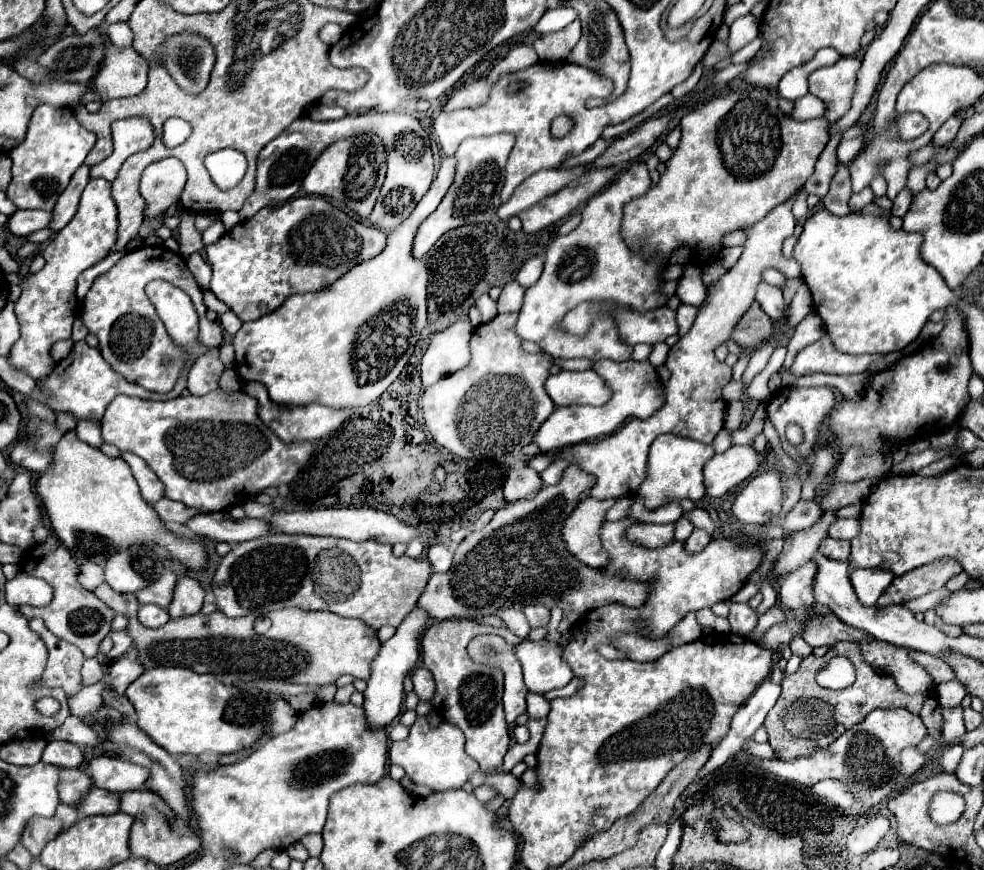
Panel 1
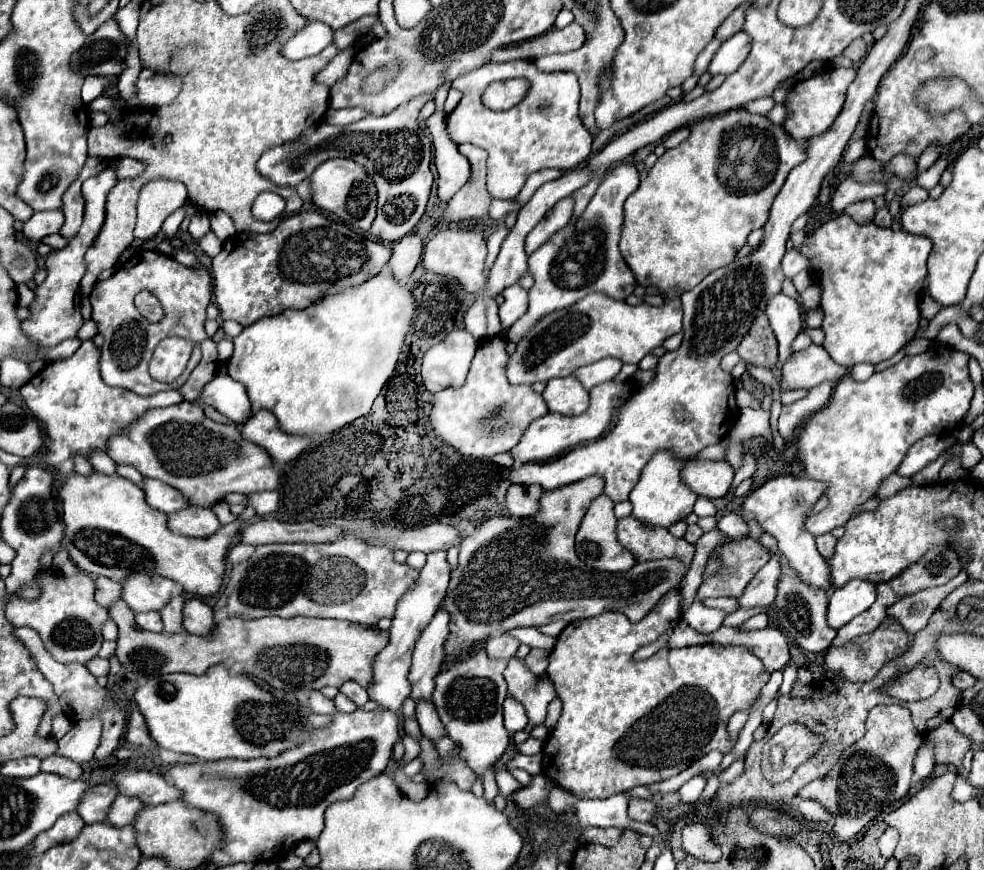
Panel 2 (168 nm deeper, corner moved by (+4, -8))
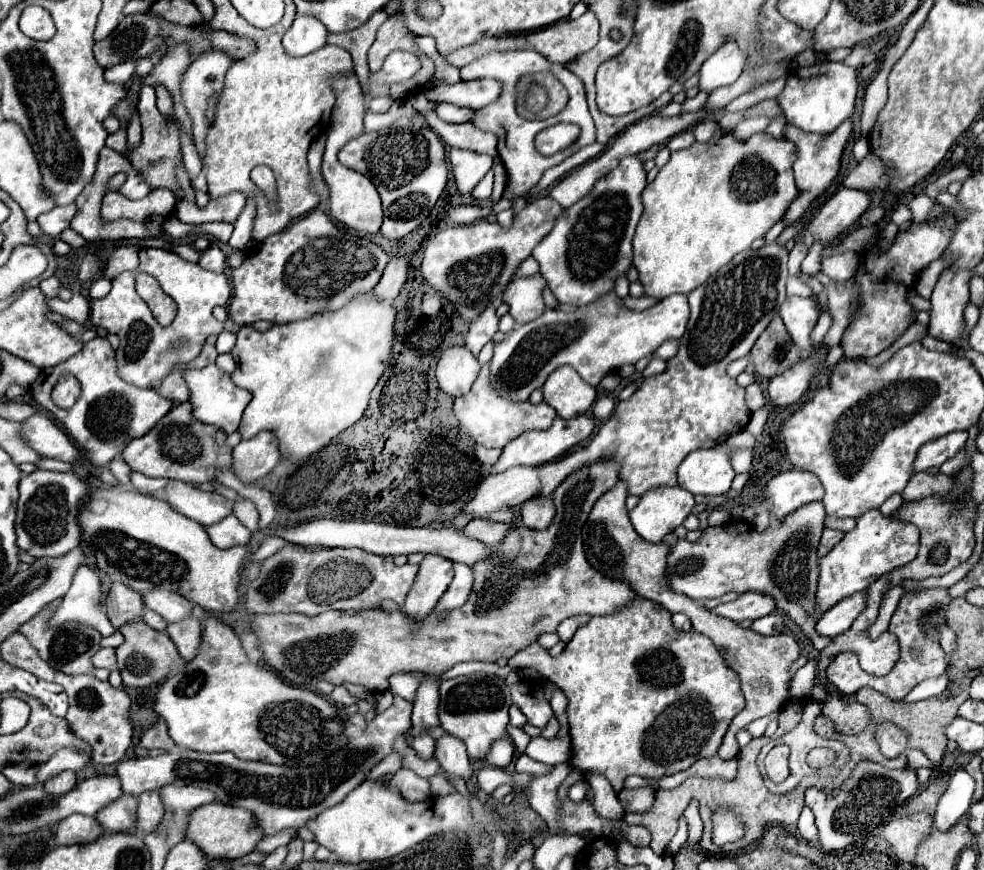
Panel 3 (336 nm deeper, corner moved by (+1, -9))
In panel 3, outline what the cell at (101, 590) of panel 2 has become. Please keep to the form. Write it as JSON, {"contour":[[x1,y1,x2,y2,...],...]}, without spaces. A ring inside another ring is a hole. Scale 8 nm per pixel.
{"contour":[[113,583,107,599,105,609,109,615,109,621,119,629,123,623,131,623,135,619,143,619,143,595,135,593,123,583]]}

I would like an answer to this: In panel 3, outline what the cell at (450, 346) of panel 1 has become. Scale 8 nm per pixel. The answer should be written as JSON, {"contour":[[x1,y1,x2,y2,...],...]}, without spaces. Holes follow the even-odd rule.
{"contour":[[463,345,449,347,441,355,437,369,435,369,439,387,451,397,461,397,461,395,469,393,479,371,481,371,481,365,479,365,477,357]]}

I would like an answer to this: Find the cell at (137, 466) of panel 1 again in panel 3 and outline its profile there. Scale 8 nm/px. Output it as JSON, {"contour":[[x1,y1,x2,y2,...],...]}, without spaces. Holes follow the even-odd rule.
{"contour":[[171,481,161,495,175,511,183,513,189,519,195,519,201,525,213,525,233,513,235,501,225,499,219,493,199,491,183,481]]}

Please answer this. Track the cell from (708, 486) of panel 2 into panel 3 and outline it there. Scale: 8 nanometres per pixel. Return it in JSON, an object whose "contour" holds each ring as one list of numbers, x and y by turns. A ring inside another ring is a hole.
{"contour":[[739,431,737,435,729,437,725,443,719,443,711,449,697,449,689,453,683,463,679,465,679,485,693,495,725,495,731,489,731,481,735,477,735,471,731,467,731,451,735,449,753,448,756,439,749,431]]}

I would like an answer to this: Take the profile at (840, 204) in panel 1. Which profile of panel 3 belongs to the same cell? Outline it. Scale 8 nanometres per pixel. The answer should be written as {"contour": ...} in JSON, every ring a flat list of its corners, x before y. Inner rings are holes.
{"contour":[[860,137,854,143,852,148,852,155,860,162,864,157,870,153,869,139,867,137]]}

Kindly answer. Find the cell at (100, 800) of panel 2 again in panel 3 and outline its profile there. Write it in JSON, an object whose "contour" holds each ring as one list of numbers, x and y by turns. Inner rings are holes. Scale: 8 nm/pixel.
{"contour":[[123,795,111,805,107,805,103,811,99,811,97,821,103,825,105,833,133,831,135,829,135,807,137,807,137,797]]}

